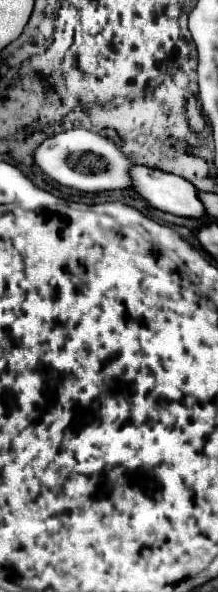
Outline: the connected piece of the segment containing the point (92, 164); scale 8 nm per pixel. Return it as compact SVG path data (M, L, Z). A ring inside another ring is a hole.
M73 128L61 134L55 134L53 138L47 138L35 150L35 164L57 184L75 188L81 192L105 192L105 190L131 188L129 170L133 162L129 160L129 156L113 140L91 130Z

